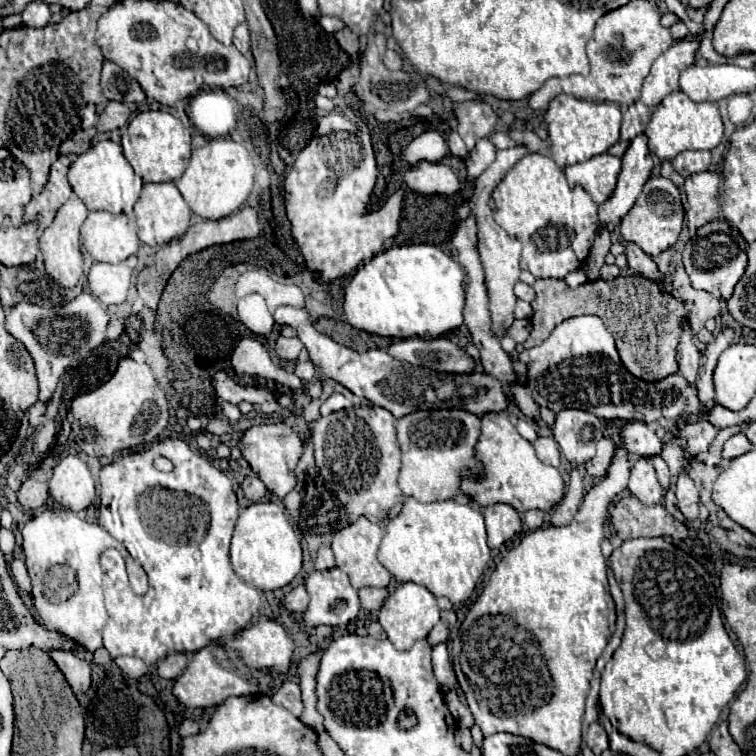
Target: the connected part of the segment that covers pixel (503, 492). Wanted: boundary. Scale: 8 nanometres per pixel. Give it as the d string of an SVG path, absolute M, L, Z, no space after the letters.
M507 412L487 414L481 418L481 434L475 444L475 458L481 462L481 474L463 478L461 490L479 506L505 502L513 506L519 514L531 508L549 512L561 502L565 494L565 482L561 472L555 466L547 466L537 458L533 444L517 432L517 428L509 422Z

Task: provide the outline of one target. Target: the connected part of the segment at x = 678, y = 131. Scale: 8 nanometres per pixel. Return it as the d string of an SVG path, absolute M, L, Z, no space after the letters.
M679 90L679 92L673 92L671 96L663 98L663 102L657 106L651 122L647 124L645 134L649 138L651 154L657 156L661 162L663 160L671 162L677 154L681 154L685 150L697 150L697 152L707 150L707 152L711 152L719 142L722 143L733 132L727 136L727 124L725 124L725 118L721 116L717 102L693 102L689 96L685 96Z

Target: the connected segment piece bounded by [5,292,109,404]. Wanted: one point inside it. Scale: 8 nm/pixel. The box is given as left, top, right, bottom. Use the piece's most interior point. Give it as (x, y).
(55, 338)

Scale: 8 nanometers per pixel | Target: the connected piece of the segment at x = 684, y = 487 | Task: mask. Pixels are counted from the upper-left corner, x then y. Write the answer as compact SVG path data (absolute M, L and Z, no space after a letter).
M681 472L677 478L675 494L677 494L677 508L685 514L689 522L695 520L699 516L699 490L685 472Z

